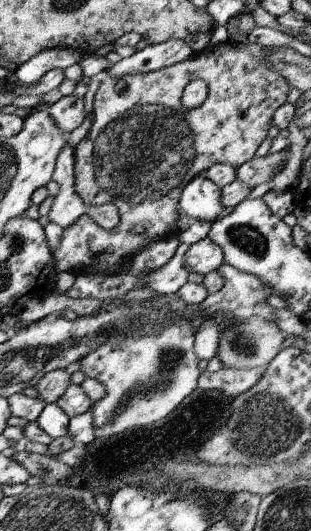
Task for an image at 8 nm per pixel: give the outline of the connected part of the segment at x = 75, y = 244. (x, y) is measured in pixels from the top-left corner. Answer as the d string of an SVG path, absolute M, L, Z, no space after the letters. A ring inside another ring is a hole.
M227 40L223 44L209 46L199 52L196 56L191 56L187 60L167 68L162 68L148 73L126 74L120 77L101 76L100 86L95 92L93 100L94 111L91 128L86 134L86 137L79 142L74 150L75 190L87 206L101 206L101 204L109 204L109 202L115 204L119 209L120 223L117 228L107 231L97 225L97 223L95 223L87 213L81 215L73 226L64 229L60 247L55 251L51 251L54 260L54 268L57 273L60 273L61 271L75 272L75 274L79 275L81 273L94 273L95 271L98 273L101 271L120 273L122 266L126 267L130 263L132 256L139 249L146 247L147 243L154 241L157 237L176 234L177 231L174 230L174 227L181 217L178 204L181 191L190 180L193 180L194 176L203 174L206 169L211 168L211 166L217 163L229 163L237 168L255 156L257 148L259 148L261 142L265 140L267 130L272 124L272 116L274 115L275 110L277 110L277 108L287 100L287 94L289 90L291 90L291 86L287 80L285 80L285 78L283 78L283 76L278 72L271 70L269 65L266 63L266 54L270 50L271 48L262 47L260 44L250 42L246 42L245 46L237 47L234 43ZM197 78L201 78L201 80L205 80L207 83L208 98L201 107L187 110L183 107L183 104L181 104L181 96L183 90L185 90L185 86L187 86L189 82L197 80ZM137 224L144 226L145 233L140 235L133 233L133 228L135 228Z

